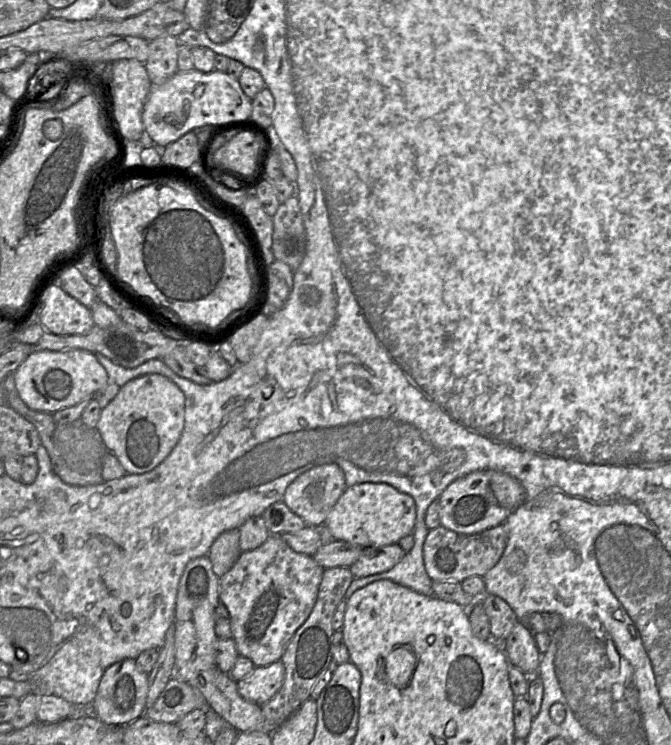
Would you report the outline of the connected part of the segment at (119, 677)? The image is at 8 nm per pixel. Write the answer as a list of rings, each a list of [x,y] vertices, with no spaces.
[[[124,659],[112,664],[105,670],[90,709],[92,714],[102,722],[121,727],[144,714],[147,693],[148,674],[138,668],[135,659]]]

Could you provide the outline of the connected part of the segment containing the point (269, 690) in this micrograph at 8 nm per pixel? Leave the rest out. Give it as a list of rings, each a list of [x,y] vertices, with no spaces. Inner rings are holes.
[[[279,660],[268,666],[258,666],[237,681],[237,690],[245,700],[258,705],[269,701],[281,688],[285,677],[284,664]]]

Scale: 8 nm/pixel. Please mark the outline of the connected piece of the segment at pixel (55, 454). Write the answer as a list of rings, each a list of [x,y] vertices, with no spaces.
[[[7,393],[6,405],[34,425],[42,445],[48,451],[55,473],[63,482],[74,486],[87,486],[104,481],[102,460],[108,450],[96,428],[87,427],[80,419],[71,423],[58,423],[51,413],[39,412],[27,407],[18,393]]]

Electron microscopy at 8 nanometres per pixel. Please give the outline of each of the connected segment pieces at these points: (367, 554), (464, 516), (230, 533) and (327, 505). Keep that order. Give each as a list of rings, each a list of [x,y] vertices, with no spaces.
[[[397,543],[363,548],[357,561],[349,568],[354,578],[379,574],[394,567],[406,553]]]
[[[491,469],[474,471],[456,479],[440,495],[440,525],[459,534],[477,534],[504,523],[525,499],[526,491],[514,477]]]
[[[232,529],[221,533],[212,544],[207,555],[218,577],[227,573],[242,553],[239,540],[239,529]]]
[[[337,464],[319,465],[298,476],[287,487],[283,501],[307,525],[319,526],[323,525],[329,512],[346,488],[345,474]]]

